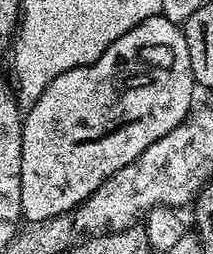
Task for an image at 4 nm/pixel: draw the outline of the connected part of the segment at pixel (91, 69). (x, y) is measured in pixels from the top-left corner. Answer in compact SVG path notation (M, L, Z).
M162 16L145 20L125 32L125 36L113 40L96 62L61 72L61 76L54 78L45 92L41 92L22 119L19 173L22 217L34 224L71 213L87 201L106 178L137 160L149 144L161 140L161 136L181 125L193 109L191 97L195 90L197 83L189 64L189 44L185 44L182 29Z

